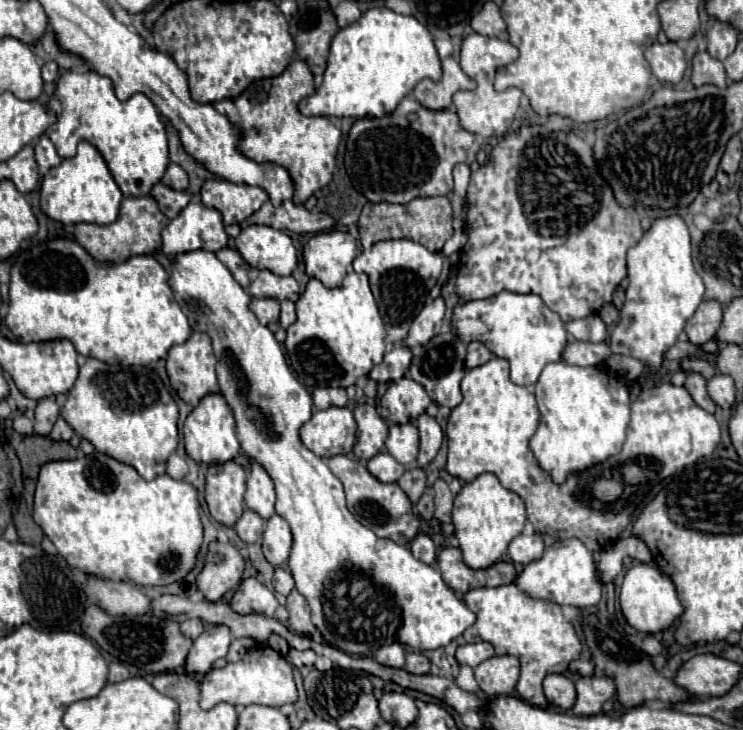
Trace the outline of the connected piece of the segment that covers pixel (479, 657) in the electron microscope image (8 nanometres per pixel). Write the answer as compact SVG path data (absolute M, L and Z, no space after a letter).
M464 643L456 649L456 661L472 669L490 657L494 657L494 647L490 643Z

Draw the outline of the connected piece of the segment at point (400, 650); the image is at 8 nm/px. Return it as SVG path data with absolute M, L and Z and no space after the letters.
M392 643L392 645L384 645L376 651L374 659L382 665L388 667L404 667L404 647L400 643Z

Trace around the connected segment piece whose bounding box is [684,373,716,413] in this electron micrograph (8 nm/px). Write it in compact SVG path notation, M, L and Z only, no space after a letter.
M688 373L684 387L690 391L692 399L694 399L704 411L714 413L716 403L710 399L710 395L708 395L708 391L706 391L706 379L704 379L700 373Z

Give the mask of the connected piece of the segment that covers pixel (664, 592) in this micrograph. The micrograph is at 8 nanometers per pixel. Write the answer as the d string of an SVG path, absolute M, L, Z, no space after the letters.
M636 563L626 571L620 593L620 607L630 627L650 635L672 627L674 621L680 619L680 615L684 613L684 607L676 595L676 587L672 585L672 581L664 577L656 567L644 563Z

